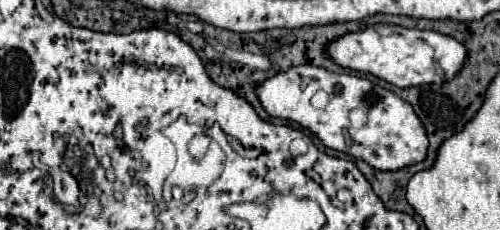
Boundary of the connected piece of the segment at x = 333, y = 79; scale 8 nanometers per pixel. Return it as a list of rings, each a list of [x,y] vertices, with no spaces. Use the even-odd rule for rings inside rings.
[[[300,65],[270,77],[256,89],[256,93],[272,117],[290,119],[310,129],[324,147],[342,151],[356,159],[364,159],[374,169],[398,171],[426,159],[428,133],[420,117],[412,111],[412,105],[390,89],[382,89],[368,79],[360,79],[348,73],[338,75],[314,65]],[[318,93],[322,93],[322,103],[326,105],[318,105],[316,109],[312,103],[318,103]],[[352,109],[362,109],[368,115],[364,127],[354,129],[350,125],[348,113]]]

